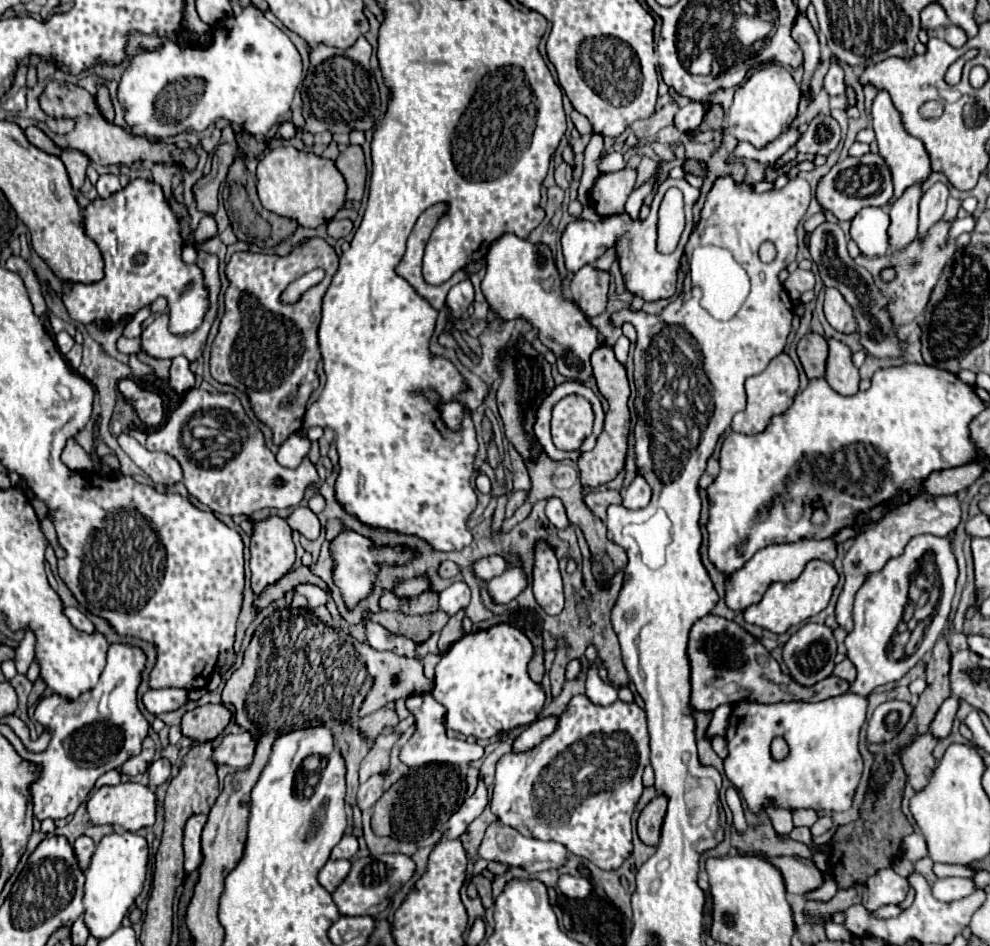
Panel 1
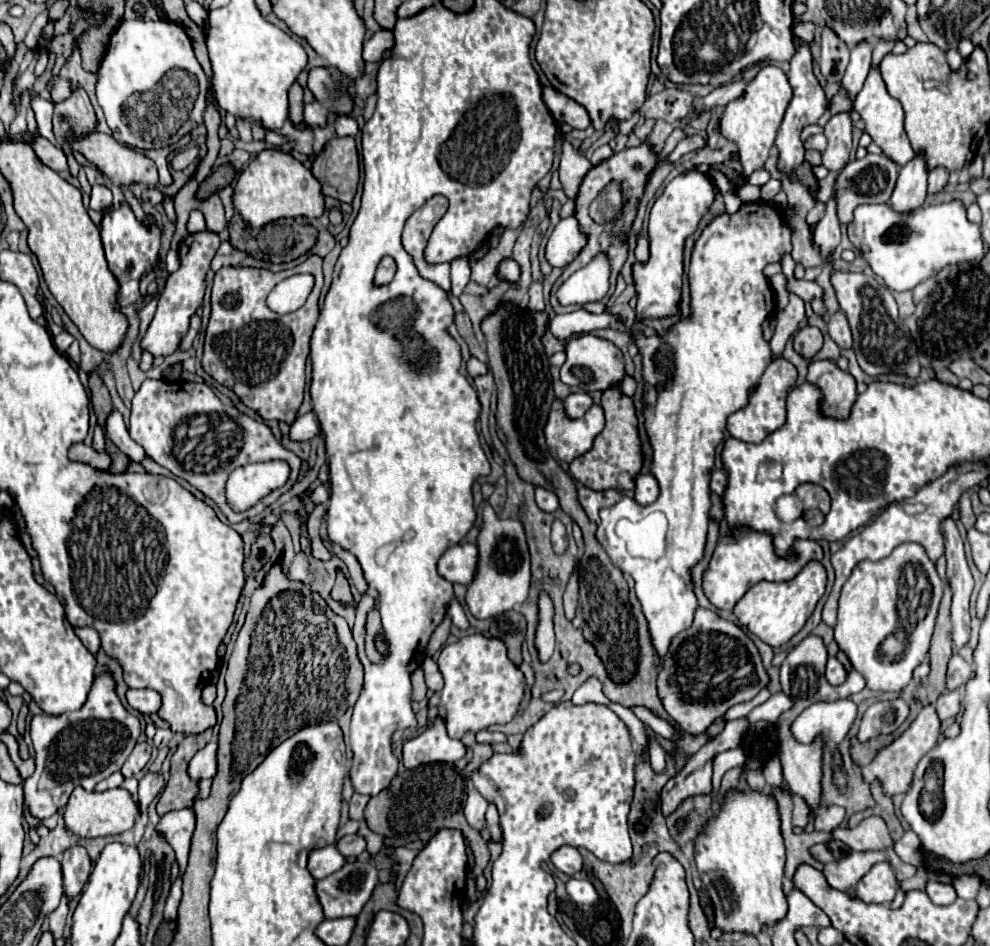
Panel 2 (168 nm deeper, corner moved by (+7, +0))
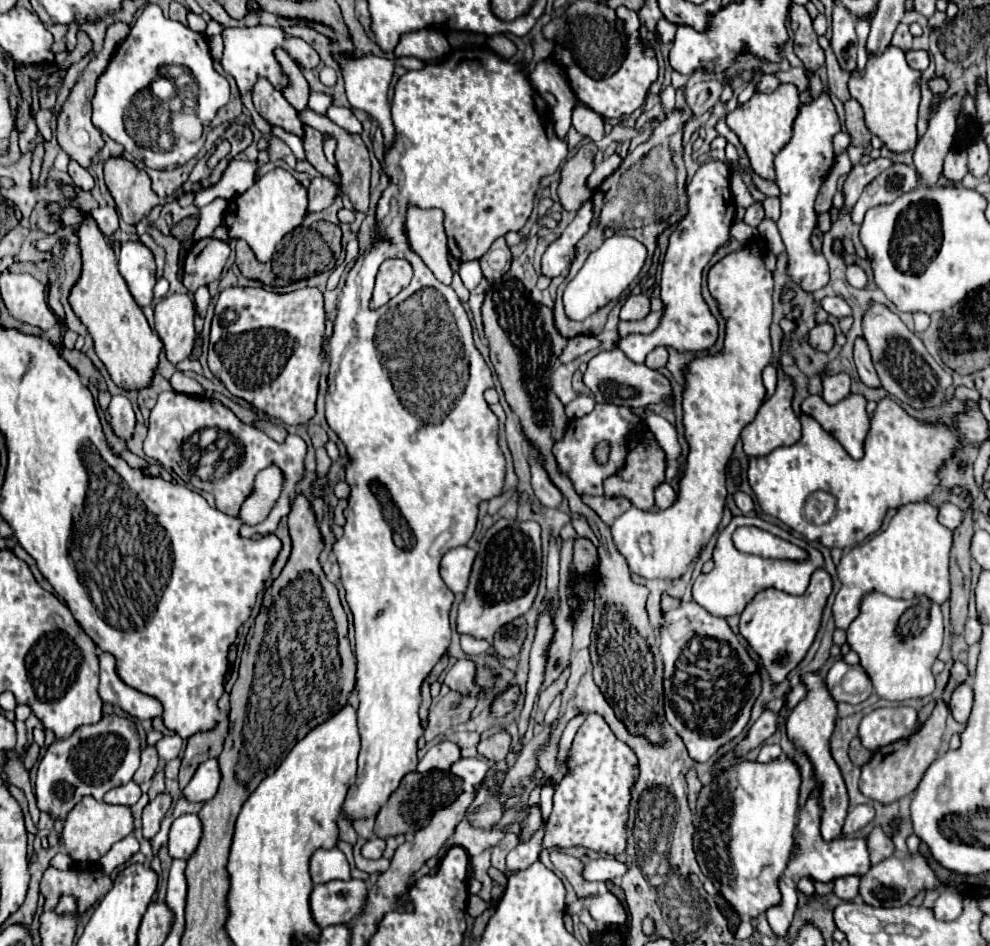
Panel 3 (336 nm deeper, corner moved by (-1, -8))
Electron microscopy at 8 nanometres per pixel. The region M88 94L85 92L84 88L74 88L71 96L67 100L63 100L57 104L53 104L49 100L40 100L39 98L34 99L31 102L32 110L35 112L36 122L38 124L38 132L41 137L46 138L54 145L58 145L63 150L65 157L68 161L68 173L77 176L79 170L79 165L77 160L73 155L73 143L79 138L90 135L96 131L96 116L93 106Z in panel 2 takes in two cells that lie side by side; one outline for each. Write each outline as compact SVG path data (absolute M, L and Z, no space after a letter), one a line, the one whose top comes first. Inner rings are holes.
M74 88L71 96L54 105L52 129L56 143L68 161L68 173L77 176L79 165L73 155L73 143L96 131L96 116L84 88Z
M34 99L31 102L32 110L35 112L36 122L38 124L38 132L41 137L46 138L52 144L56 145L55 133L52 129L52 119L54 115L54 104L49 100Z

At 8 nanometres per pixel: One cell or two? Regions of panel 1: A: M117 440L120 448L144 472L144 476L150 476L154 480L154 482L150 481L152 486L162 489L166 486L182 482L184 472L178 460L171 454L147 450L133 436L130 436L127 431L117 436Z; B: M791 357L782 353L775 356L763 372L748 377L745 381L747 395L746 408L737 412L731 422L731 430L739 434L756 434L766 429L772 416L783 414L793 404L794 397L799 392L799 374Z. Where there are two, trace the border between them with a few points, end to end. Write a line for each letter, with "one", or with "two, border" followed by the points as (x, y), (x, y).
A: one
B: one

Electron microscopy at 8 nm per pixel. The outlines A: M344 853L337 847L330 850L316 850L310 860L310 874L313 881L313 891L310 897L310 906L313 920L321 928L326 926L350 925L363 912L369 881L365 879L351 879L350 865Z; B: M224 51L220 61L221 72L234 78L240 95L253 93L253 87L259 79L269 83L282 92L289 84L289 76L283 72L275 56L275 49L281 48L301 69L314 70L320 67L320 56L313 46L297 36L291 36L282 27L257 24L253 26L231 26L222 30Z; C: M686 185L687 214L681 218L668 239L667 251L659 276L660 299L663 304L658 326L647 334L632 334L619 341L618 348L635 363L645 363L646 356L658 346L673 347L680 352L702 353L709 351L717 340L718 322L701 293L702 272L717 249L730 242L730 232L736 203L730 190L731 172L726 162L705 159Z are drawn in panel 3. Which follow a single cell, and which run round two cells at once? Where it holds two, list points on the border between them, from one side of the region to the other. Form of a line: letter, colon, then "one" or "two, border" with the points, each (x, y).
A: two, border (350, 879), (331, 879), (314, 885)
B: one
C: one

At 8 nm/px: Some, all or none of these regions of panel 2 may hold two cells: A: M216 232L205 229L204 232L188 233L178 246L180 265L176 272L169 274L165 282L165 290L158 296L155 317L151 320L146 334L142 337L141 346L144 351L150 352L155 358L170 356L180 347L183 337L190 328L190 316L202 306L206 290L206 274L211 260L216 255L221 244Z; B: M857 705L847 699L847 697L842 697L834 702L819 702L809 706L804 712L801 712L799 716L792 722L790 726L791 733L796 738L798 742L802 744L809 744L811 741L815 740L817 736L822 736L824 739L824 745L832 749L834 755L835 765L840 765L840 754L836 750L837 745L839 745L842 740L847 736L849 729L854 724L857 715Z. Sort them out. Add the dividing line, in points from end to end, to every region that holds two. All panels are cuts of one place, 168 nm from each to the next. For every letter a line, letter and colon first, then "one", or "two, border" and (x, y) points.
A: one
B: one

